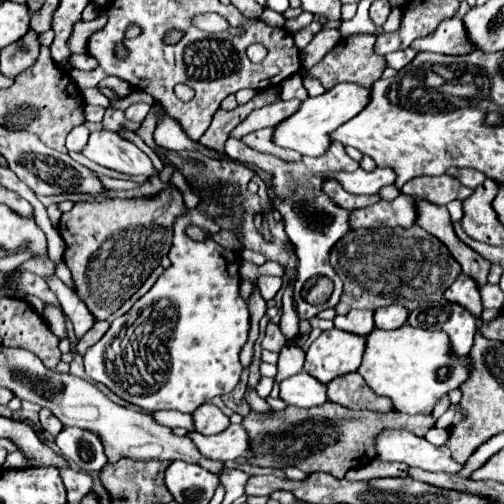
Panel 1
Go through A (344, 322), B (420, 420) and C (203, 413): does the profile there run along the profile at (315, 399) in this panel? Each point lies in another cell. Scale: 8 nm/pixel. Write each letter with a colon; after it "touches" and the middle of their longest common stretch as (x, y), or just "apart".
A: apart
B: touches (307, 407)
C: apart

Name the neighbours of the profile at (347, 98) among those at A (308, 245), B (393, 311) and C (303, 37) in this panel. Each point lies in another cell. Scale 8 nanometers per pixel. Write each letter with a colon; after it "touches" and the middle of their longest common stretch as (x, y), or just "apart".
A: touches (319, 155)
B: apart
C: apart

